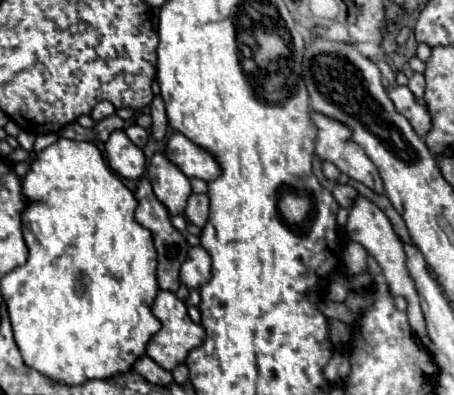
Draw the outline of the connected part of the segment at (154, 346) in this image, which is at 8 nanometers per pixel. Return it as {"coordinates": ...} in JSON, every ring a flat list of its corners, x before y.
{"coordinates":[[162,289,158,291,158,295,156,295,154,303,152,303,152,313,158,317,158,321,162,323,162,327,160,327,158,333,154,333,154,335,150,337,148,347,146,347,146,355,148,355,152,361,156,361,162,369,172,371,176,365,184,363,184,361,186,361,186,355,204,341,204,337,206,337,204,327,202,327,202,325,196,325,196,323,190,319,184,301,180,301,180,299,178,299,174,293,170,293,170,291,162,291]]}

